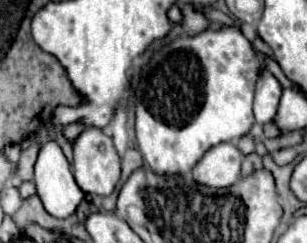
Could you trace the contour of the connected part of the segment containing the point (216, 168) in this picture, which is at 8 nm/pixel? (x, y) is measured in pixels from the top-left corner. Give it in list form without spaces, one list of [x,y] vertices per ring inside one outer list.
[[[219,143],[193,167],[193,177],[211,187],[229,187],[241,175],[241,161],[243,153],[233,143]]]

